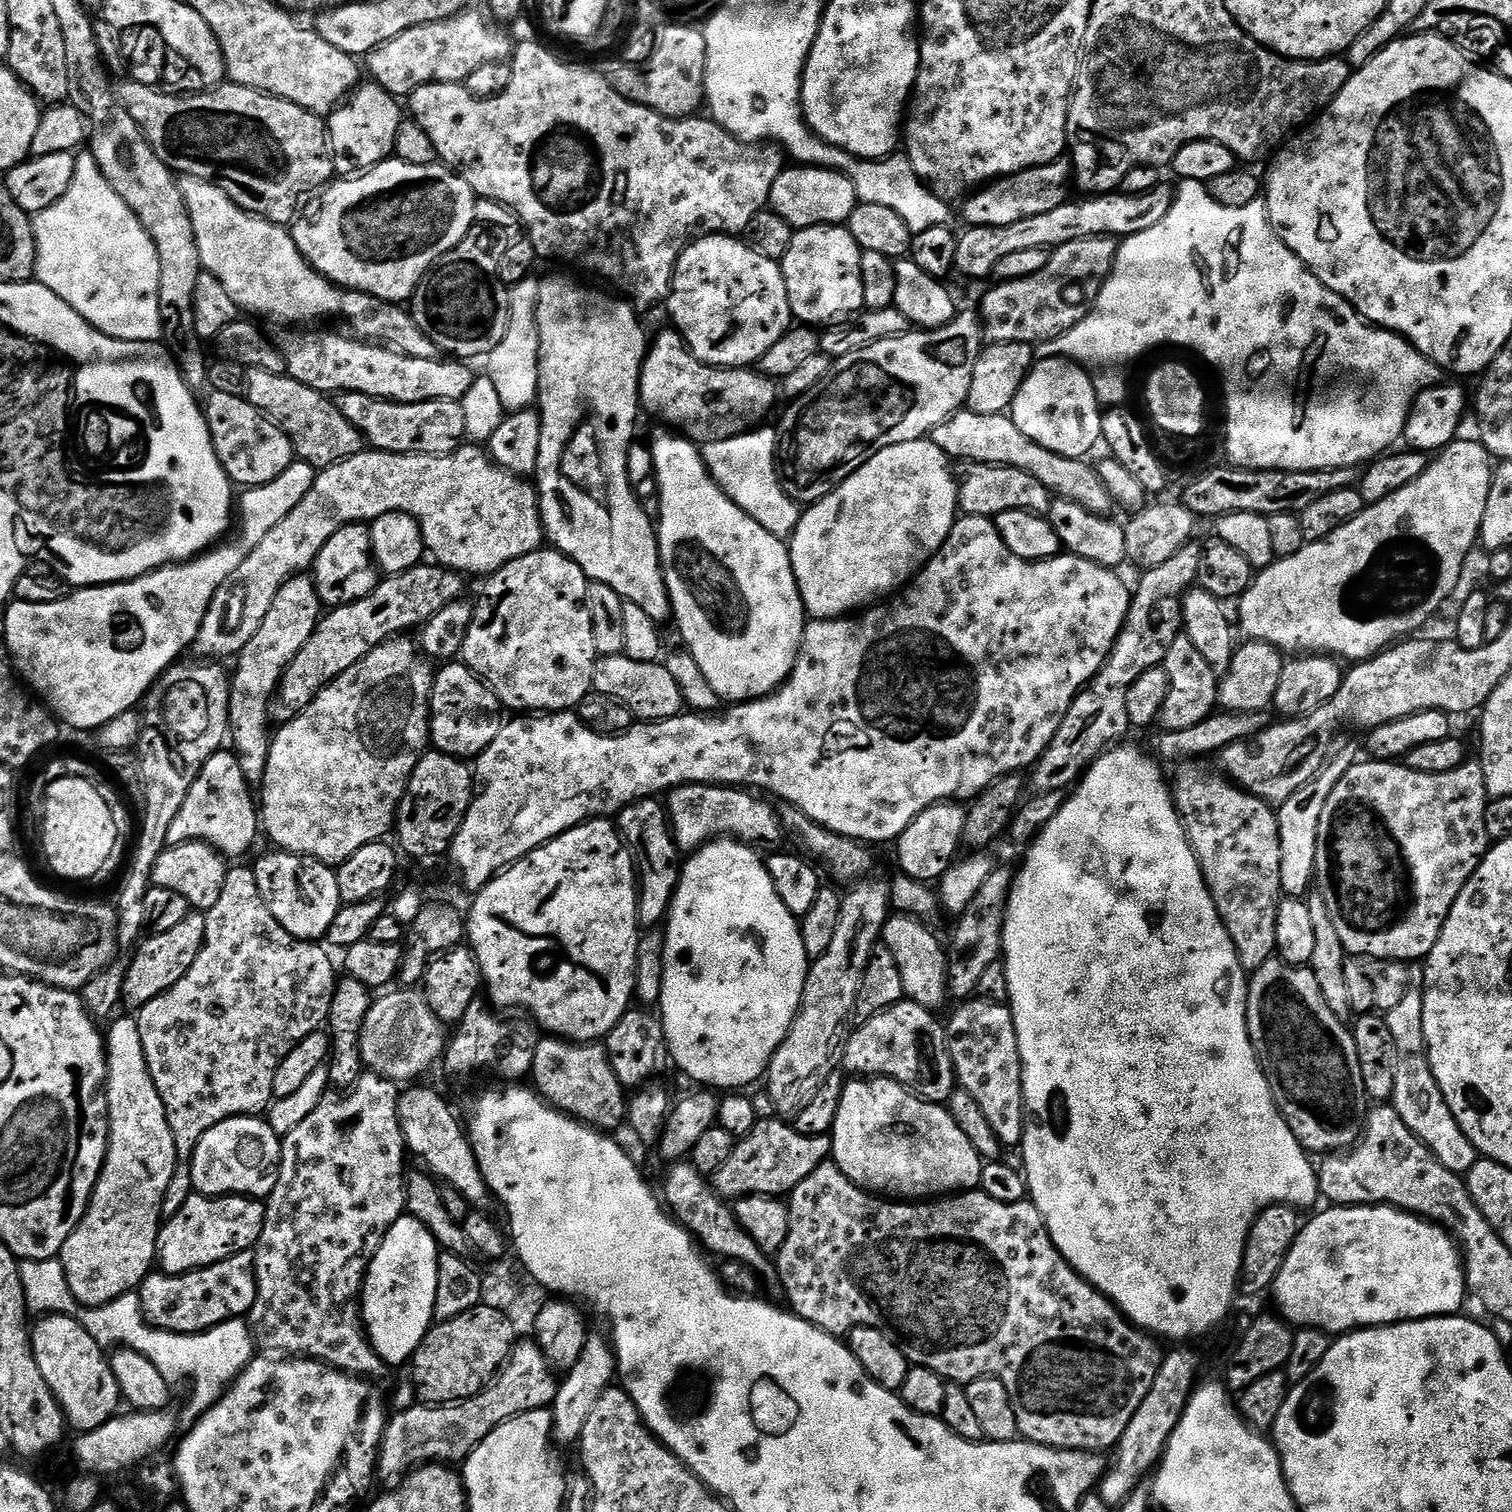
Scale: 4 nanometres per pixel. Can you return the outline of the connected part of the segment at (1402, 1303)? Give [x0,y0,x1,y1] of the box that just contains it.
[1284,1206,1466,1334]

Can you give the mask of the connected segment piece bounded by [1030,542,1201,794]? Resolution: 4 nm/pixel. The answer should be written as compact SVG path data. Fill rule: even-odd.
M1185 542L1181 544L1175 554L1166 558L1166 562L1162 562L1162 566L1147 569L1141 575L1144 577L1137 582L1136 588L1134 584L1132 605L1128 611L1126 622L1118 634L1116 645L1100 668L1100 673L1076 693L1070 710L1066 710L1066 714L1058 726L1058 734L1054 734L1050 746L1046 746L1046 750L1031 769L1030 788L1033 788L1031 790L1033 793L1064 790L1068 788L1067 784L1069 786L1075 785L1088 771L1093 760L1097 760L1102 753L1107 752L1117 742L1123 741L1120 739L1127 732L1130 732L1130 714L1126 714L1126 694L1130 690L1130 686L1134 686L1134 682L1138 682L1138 678L1142 678L1142 674L1146 674L1146 670L1159 668L1163 665L1166 654L1170 650L1170 642L1174 642L1174 638L1182 635L1184 623L1182 622L1180 601L1184 599L1188 589L1196 584L1200 549L1199 543Z

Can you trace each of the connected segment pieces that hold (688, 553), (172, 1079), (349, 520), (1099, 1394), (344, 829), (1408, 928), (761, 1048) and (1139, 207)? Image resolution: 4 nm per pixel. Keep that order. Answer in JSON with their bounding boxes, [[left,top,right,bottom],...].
[[650,431,806,702],[135,867,338,1217],[230,442,546,597],[774,1162,1162,1453],[258,638,434,866],[1334,759,1490,962],[658,838,810,1090],[956,182,1176,280]]

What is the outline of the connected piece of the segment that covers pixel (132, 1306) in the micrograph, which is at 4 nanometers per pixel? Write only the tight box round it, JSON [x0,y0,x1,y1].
[18,1258,254,1429]

